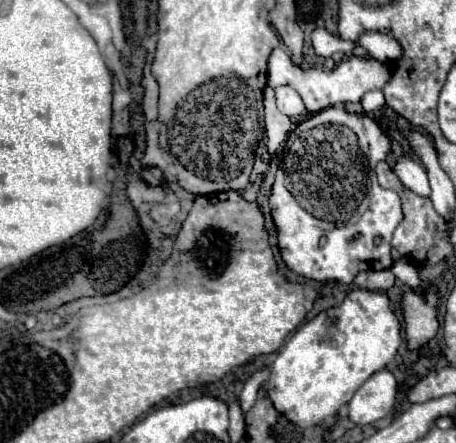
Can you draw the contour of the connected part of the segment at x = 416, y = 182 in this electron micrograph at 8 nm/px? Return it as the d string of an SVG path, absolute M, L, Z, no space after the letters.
M411 157L397 159L395 173L401 179L401 183L405 187L409 187L411 191L415 191L417 195L421 195L421 197L429 197L431 195L431 187L429 187L429 179L427 179L425 169L421 165L417 165Z

